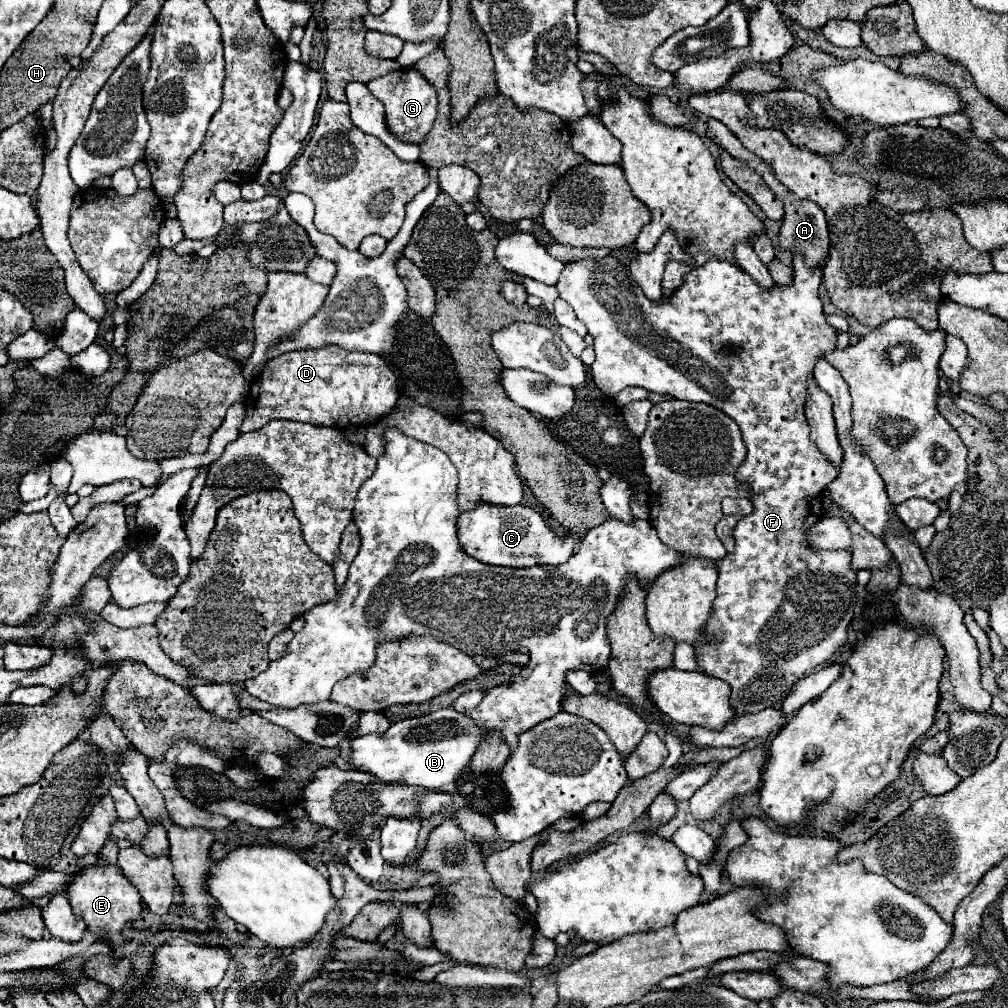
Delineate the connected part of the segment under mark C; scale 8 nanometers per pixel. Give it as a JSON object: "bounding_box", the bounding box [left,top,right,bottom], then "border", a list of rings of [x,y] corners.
{"bounding_box":[458,504,578,568],"border":[[[474,504],[474,508],[460,512],[458,542],[462,550],[478,562],[510,568],[532,568],[540,564],[560,566],[574,554],[578,544],[570,534],[566,538],[558,538],[534,508],[522,504],[506,508],[498,508],[496,504]]]}

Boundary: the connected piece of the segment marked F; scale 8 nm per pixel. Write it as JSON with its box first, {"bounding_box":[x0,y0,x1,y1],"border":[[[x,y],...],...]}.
{"bounding_box":[556,254,858,714],"border":[[[794,254],[794,282],[790,286],[784,286],[784,288],[774,286],[772,290],[762,290],[744,270],[740,270],[738,266],[734,266],[726,260],[708,260],[704,266],[700,266],[694,272],[684,276],[684,284],[672,294],[672,300],[666,298],[660,304],[654,304],[652,300],[648,300],[642,294],[640,286],[634,282],[634,278],[630,276],[626,266],[622,266],[612,256],[604,256],[604,258],[586,258],[580,262],[566,264],[566,268],[560,274],[558,286],[556,286],[560,292],[560,298],[564,298],[574,308],[576,316],[586,324],[588,334],[592,334],[592,338],[594,338],[596,362],[592,364],[592,378],[594,378],[596,386],[606,396],[616,396],[626,386],[642,386],[648,392],[672,394],[674,398],[690,400],[690,402],[706,402],[706,404],[722,410],[724,414],[728,414],[732,420],[736,420],[736,424],[742,430],[742,438],[744,438],[744,444],[748,448],[748,454],[746,454],[746,460],[742,462],[742,466],[736,470],[736,482],[746,484],[752,490],[750,502],[754,504],[754,510],[752,510],[752,514],[744,516],[736,524],[736,530],[732,534],[736,540],[734,552],[730,552],[724,558],[714,562],[718,568],[718,596],[713,602],[712,616],[706,624],[706,634],[710,638],[714,638],[714,642],[698,644],[694,647],[696,649],[696,662],[700,664],[700,668],[708,676],[720,678],[732,686],[730,704],[734,706],[736,714],[760,712],[762,708],[778,706],[792,692],[794,684],[800,678],[810,674],[816,666],[828,662],[846,644],[848,626],[850,626],[852,616],[854,616],[854,602],[856,602],[856,594],[858,594],[858,584],[856,584],[856,572],[850,564],[850,552],[848,550],[814,552],[814,548],[806,548],[806,532],[812,528],[812,524],[816,524],[818,520],[824,518],[822,488],[826,488],[826,484],[830,484],[838,476],[838,470],[830,462],[826,462],[826,458],[820,454],[820,450],[808,438],[808,422],[806,422],[806,414],[804,414],[804,404],[808,398],[808,384],[810,384],[812,374],[814,374],[814,364],[836,348],[836,336],[838,336],[838,330],[834,330],[832,326],[826,324],[826,316],[822,312],[822,302],[818,298],[820,280],[822,280],[822,270],[820,268],[814,268],[814,270],[806,268],[800,254]]]}

